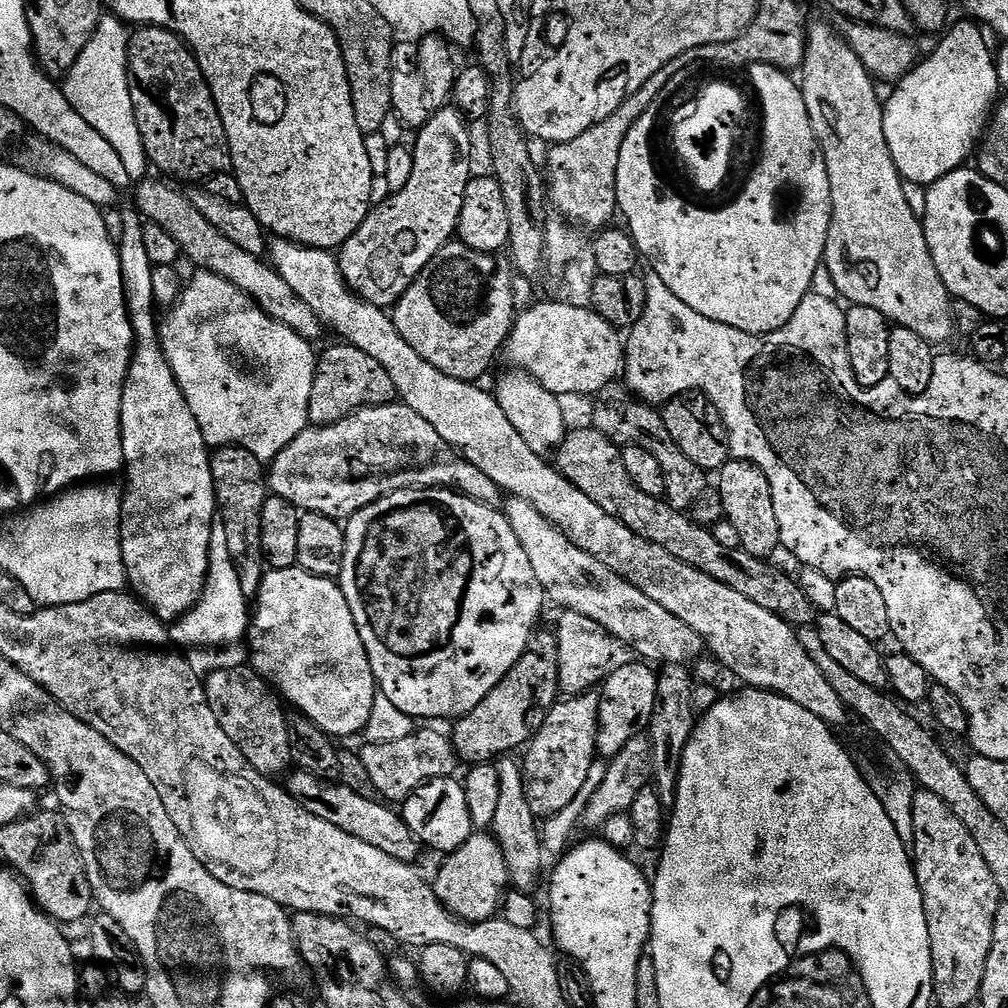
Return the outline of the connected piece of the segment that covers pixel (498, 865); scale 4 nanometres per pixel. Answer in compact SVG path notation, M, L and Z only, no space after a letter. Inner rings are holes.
M473 834L458 850L443 857L444 865L436 872L436 897L453 916L475 922L495 917L501 911L502 901L510 883L503 850L492 834Z

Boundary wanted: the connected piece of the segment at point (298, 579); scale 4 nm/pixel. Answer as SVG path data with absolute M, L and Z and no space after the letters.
M298 566L265 571L260 593L254 598L254 623L246 640L250 645L251 667L289 705L292 703L299 715L314 722L329 738L359 737L363 733L370 720L370 710L374 708L378 689L366 646L362 646L362 634L358 634L354 614L350 614L350 602L346 602L336 580L304 572Z

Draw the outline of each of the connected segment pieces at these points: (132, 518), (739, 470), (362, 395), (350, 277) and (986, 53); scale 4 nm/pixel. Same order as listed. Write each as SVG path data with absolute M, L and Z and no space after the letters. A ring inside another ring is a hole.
M133 214L125 218L120 236L118 232L124 305L132 323L134 341L120 410L124 455L120 545L131 591L148 605L148 609L159 620L175 622L200 601L204 592L204 579L208 577L208 547L212 545L212 529L218 520L218 509L210 449L202 438L198 421L194 419L194 414L178 386L171 359L164 351L158 316L156 320L158 301L154 290L154 265L150 262L149 251L146 250L145 223L143 216Z
M729 459L723 468L719 469L718 487L727 523L736 531L739 547L752 556L771 557L775 548L781 547L780 527L774 514L774 498L766 474L745 460Z
M336 342L333 348L319 353L314 374L314 390L310 390L308 419L313 425L323 426L345 420L360 408L391 404L397 399L394 381L382 370L370 354L362 354L352 344Z
M445 106L440 108L434 113L429 120L424 123L424 127L419 129L418 135L420 136L414 143L412 148L412 157L414 158L414 170L410 170L410 182L406 182L406 186L402 186L402 190L391 193L387 198L375 205L372 211L368 213L368 217L362 222L362 226L358 226L358 230L354 230L354 234L350 234L350 238L345 244L340 245L338 249L338 259L340 262L340 273L344 276L344 281L348 283L349 288L356 293L357 296L361 296L366 302L370 302L374 306L383 308L385 310L391 309L398 301L406 294L406 290L410 290L410 286L418 278L418 274L422 274L422 270L425 266L431 262L443 248L449 247L450 241L448 240L457 235L456 227L460 221L460 215L462 214L462 202L466 198L466 186L469 180L474 175L474 169L472 169L472 136L468 133L469 121L466 119L463 112L455 106Z
M964 18L961 24L955 24L943 33L944 41L900 79L893 87L892 97L884 104L886 146L890 146L894 166L909 185L931 186L946 174L965 167L969 163L968 155L977 151L1002 92L996 56L984 41L985 29L968 18Z

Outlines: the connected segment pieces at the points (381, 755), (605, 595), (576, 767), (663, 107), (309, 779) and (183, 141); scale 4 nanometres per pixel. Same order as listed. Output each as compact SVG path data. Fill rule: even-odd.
M430 726L417 729L406 738L400 738L388 743L365 743L359 749L358 755L362 758L363 765L367 768L370 780L374 783L377 795L387 803L402 804L409 794L420 788L421 785L431 780L447 779L455 772L458 757L451 739L444 733L432 730Z
M515 498L507 501L502 511L508 517L510 526L518 542L522 542L522 550L526 550L526 558L530 560L530 570L534 570L534 578L544 588L544 595L549 601L561 604L561 609L578 614L586 614L586 618L594 618L598 626L602 626L613 641L629 644L644 662L655 662L657 665L682 664L688 660L696 660L706 645L698 633L690 630L682 618L674 618L670 610L658 606L642 590L638 590L630 582L614 574L602 562L590 554L586 554L574 541L569 540L559 528L552 523L530 502Z
M595 691L569 696L552 705L540 731L532 737L523 753L522 769L526 802L536 818L547 818L565 809L585 785L586 774L597 759L596 723L600 698Z
M749 64L743 70L712 71L705 70L700 66L682 70L678 77L680 97L668 94L659 103L652 104L650 110L646 110L646 114L642 114L642 118L638 118L638 122L632 127L630 134L626 134L626 142L622 142L622 154L618 158L616 202L619 215L621 217L624 215L625 222L623 221L623 223L626 225L627 231L632 233L632 241L636 243L637 253L643 259L645 256L652 263L651 271L659 276L662 282L666 282L669 290L678 298L682 298L682 302L686 302L686 306L690 306L690 310L698 310L698 314L710 318L714 322L722 322L734 330L742 330L746 334L754 334L755 336L765 336L782 326L786 326L786 322L790 322L790 318L794 318L794 310L798 310L802 298L813 291L814 274L823 265L826 238L830 234L830 222L832 221L830 178L826 174L826 162L823 154L820 153L820 143L817 142L812 129L810 114L806 110L806 102L800 93L799 83L793 77L791 80L788 76L791 75L787 71L769 64ZM714 86L724 86L724 88L730 88L732 92L738 94L740 106L742 106L742 120L740 120L736 138L732 142L728 166L726 166L722 180L714 188L702 188L696 182L696 178L692 176L692 170L680 152L678 132L684 126L684 122L688 122L690 118L696 116L696 112L704 100L704 94Z
M303 770L294 772L287 777L289 780L288 784L286 783L286 791L303 808L310 810L314 818L322 818L322 822L330 822L330 826L338 826L338 830L346 830L346 834L362 838L362 842L370 842L370 846L386 854L395 857L401 855L400 844L396 839L399 838L400 832L405 831L404 821L397 813L395 816L391 812L393 809L387 803L377 802L373 798L362 798L362 794L354 794L354 790L350 790L345 784L333 782L331 779L321 778Z
M140 26L131 33L128 41L128 85L134 102L134 118L142 136L142 146L153 169L177 176L180 180L207 181L208 177L227 172L232 166L228 153L228 135L222 126L218 106L210 86L198 66L192 49L174 32L159 26Z

